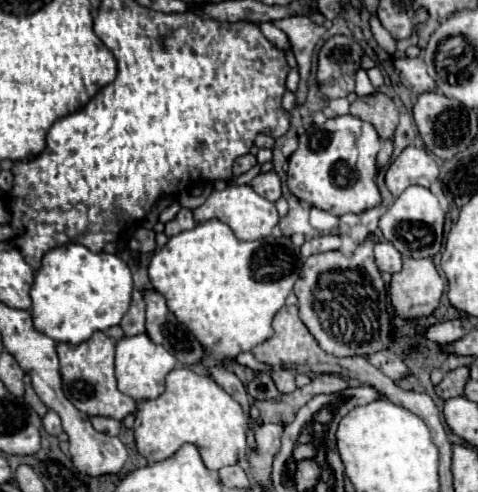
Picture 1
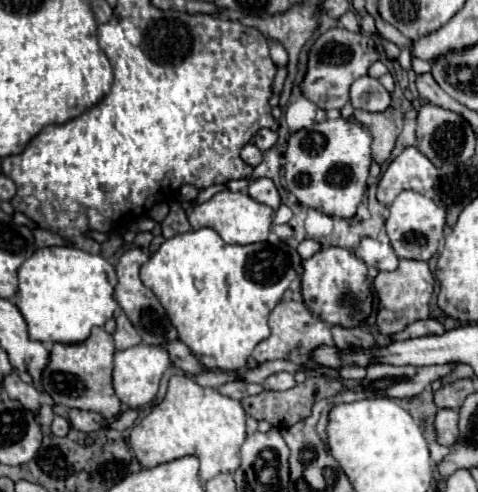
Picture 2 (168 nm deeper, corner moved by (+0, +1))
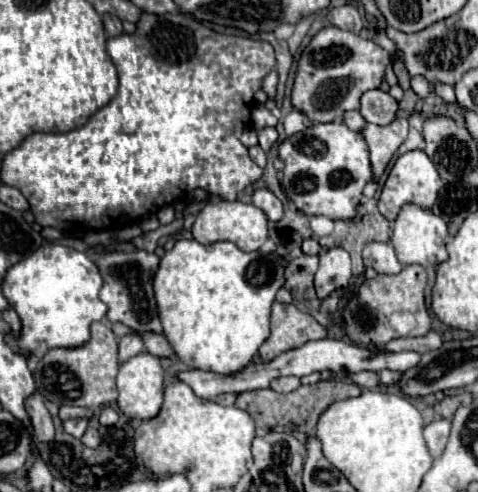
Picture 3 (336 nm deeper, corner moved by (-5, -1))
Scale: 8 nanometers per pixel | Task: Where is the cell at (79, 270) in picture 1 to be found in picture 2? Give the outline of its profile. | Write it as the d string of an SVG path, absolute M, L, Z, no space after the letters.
M50 246L36 250L18 270L18 282L20 284L18 284L16 306L30 328L30 338L44 344L84 342L90 336L90 330L94 326L104 326L118 308L118 302L114 300L114 288L118 284L116 268L104 256L90 254L72 246Z

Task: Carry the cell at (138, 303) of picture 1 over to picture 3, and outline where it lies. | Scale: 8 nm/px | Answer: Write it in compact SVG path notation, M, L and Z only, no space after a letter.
M127 334L119 338L119 362L123 364L127 358L133 358L135 354L143 352L143 340L137 334Z

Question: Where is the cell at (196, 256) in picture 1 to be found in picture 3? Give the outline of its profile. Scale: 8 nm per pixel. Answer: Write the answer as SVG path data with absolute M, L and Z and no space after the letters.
M177 240L175 246L161 258L159 270L153 278L163 336L171 344L175 356L191 368L217 374L235 374L243 370L269 336L271 304L275 302L275 292L285 282L283 268L285 266L279 256L243 252L233 242L215 242L203 246L197 240Z

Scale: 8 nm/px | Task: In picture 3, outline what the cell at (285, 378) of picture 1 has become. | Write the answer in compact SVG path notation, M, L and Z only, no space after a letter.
M283 376L283 378L275 378L275 382L271 382L271 388L275 392L293 392L299 388L299 378L297 376Z

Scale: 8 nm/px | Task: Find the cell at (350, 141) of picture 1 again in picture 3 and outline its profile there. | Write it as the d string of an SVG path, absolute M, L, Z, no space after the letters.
M343 122L313 124L311 128L293 134L279 144L279 158L283 160L281 186L287 198L307 216L327 216L331 220L351 220L357 212L359 200L363 196L363 186L371 180L371 162L367 142L359 132L349 130Z

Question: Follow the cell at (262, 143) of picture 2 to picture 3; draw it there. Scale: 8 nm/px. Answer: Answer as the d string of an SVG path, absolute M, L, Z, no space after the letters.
M263 128L257 132L259 134L259 146L267 152L275 142L277 142L277 130L275 128Z

